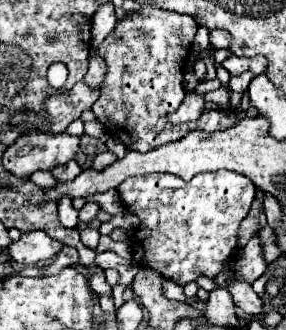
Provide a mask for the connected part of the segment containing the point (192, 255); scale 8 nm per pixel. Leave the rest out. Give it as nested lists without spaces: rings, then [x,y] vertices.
[[[228,170],[206,172],[194,176],[190,182],[184,182],[178,176],[170,176],[170,174],[148,174],[148,176],[124,180],[118,186],[118,194],[122,204],[140,220],[140,226],[130,236],[132,258],[138,264],[156,264],[156,270],[164,278],[176,280],[178,286],[186,286],[188,282],[198,280],[200,276],[216,278],[222,272],[224,262],[236,254],[238,228],[252,206],[256,186],[246,176]]]

